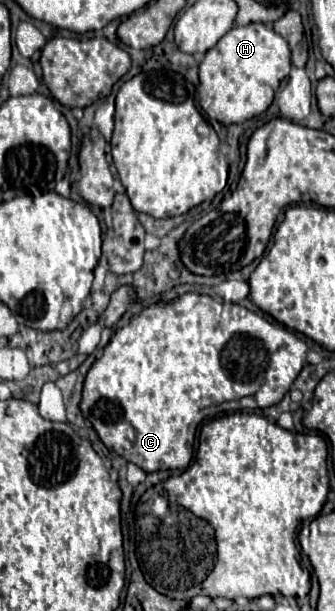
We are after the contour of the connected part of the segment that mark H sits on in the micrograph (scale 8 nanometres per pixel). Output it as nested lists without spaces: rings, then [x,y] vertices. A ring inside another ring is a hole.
[[[263,23],[233,27],[219,43],[205,53],[199,65],[199,105],[219,123],[241,123],[263,113],[279,83],[289,75],[291,51],[287,41]]]

